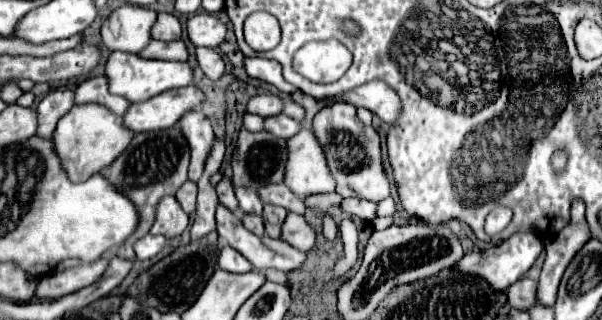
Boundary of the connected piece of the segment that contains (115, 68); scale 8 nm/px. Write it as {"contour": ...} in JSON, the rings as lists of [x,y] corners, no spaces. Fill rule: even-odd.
{"contour":[[[111,52],[107,66],[105,66],[107,78],[111,78],[111,92],[119,94],[131,102],[143,102],[149,100],[165,90],[183,88],[193,84],[193,68],[187,62],[167,62],[167,60],[149,60],[137,54],[129,52]]]}

